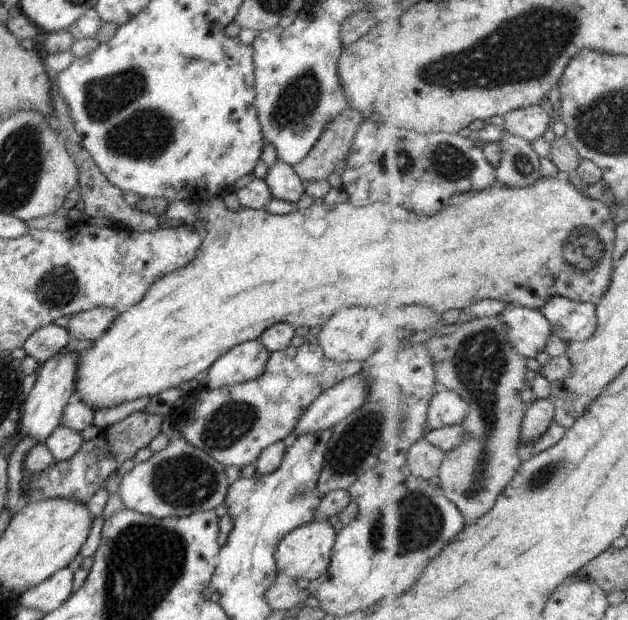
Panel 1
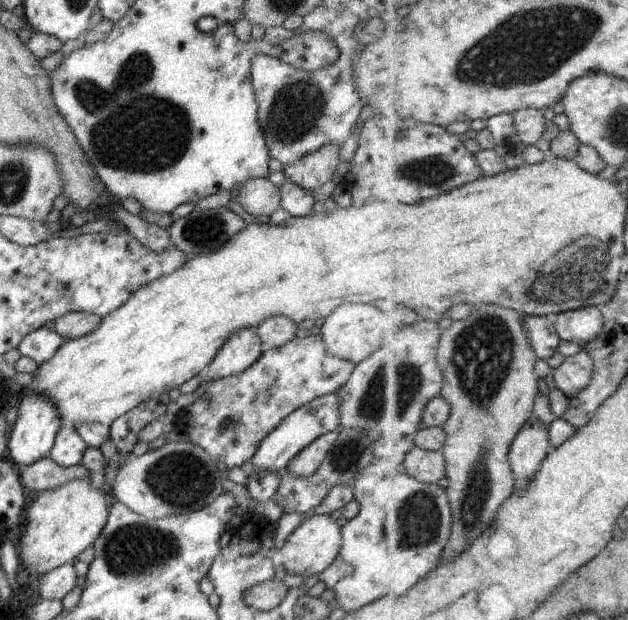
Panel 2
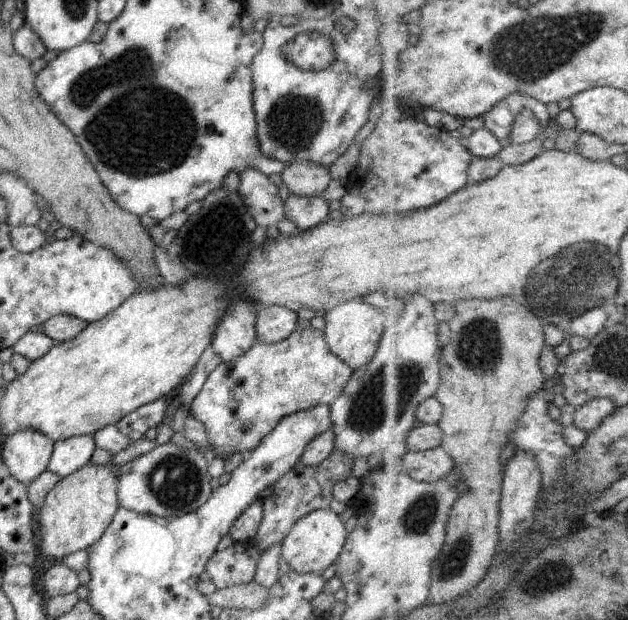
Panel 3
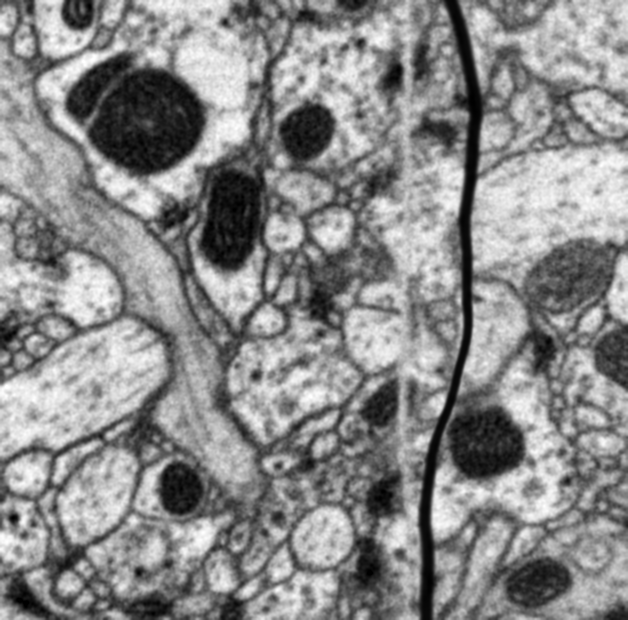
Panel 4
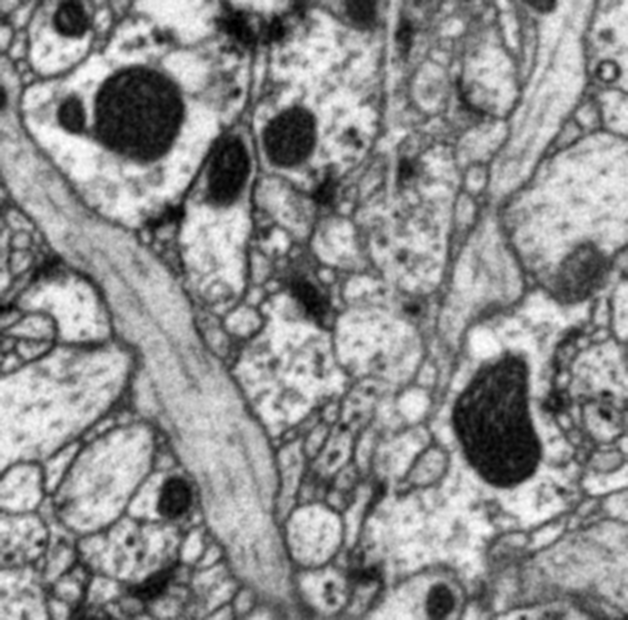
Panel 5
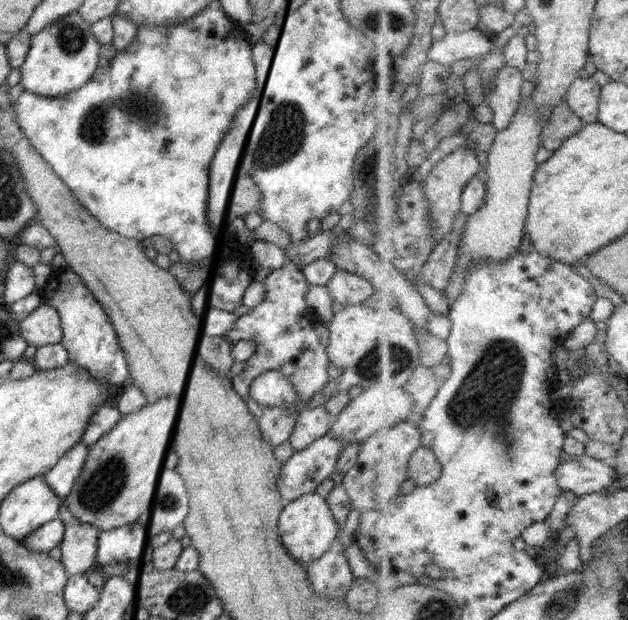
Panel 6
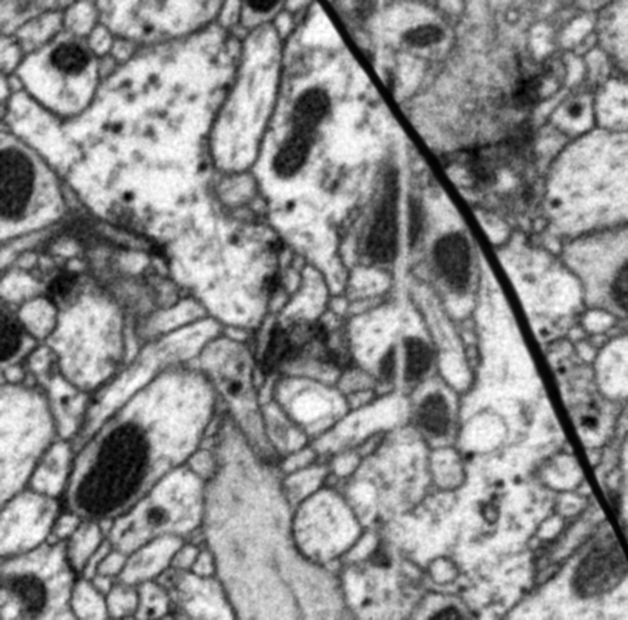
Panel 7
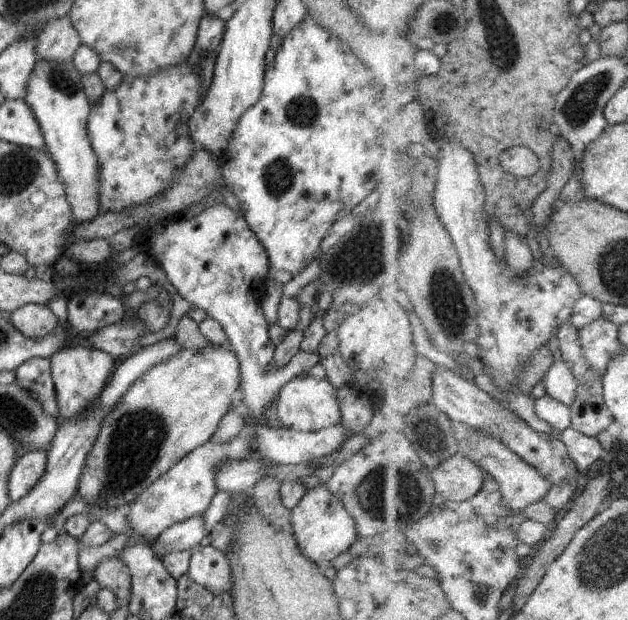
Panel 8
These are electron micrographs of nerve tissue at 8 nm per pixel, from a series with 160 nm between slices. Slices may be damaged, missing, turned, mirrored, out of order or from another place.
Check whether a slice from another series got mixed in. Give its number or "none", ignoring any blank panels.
none

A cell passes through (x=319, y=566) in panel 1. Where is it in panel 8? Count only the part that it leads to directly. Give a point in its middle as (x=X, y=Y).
(x=322, y=529)

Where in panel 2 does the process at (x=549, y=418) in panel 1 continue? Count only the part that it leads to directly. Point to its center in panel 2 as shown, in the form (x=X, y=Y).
(x=533, y=444)

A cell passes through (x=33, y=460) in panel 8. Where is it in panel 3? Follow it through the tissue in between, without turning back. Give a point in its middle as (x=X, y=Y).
(x=70, y=454)

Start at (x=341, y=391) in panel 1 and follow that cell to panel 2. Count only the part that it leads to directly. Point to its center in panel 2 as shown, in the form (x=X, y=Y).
(x=319, y=416)

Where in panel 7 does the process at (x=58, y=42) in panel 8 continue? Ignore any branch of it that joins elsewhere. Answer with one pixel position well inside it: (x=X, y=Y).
(x=79, y=18)

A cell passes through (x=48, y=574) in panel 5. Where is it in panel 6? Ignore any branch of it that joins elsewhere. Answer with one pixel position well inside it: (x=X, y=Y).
(x=77, y=551)

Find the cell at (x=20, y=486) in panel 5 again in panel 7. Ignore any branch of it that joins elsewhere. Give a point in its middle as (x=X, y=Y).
(x=24, y=522)

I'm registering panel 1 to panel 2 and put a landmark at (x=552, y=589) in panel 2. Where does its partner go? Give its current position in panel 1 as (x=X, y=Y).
(x=552, y=589)

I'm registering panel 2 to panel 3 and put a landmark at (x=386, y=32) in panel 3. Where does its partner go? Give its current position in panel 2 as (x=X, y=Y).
(x=386, y=32)

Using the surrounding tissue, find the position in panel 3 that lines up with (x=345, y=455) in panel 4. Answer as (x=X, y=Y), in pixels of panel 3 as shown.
(x=335, y=455)

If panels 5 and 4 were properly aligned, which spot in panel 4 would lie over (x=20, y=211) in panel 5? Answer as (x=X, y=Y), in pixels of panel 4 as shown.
(x=24, y=211)

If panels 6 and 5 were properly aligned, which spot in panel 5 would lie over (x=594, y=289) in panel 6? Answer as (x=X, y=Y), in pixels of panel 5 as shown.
(x=598, y=290)

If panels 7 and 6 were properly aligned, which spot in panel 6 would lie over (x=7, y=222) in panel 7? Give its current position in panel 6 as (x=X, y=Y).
(x=8, y=225)

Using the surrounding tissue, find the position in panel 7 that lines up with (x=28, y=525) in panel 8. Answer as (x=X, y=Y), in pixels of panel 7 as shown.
(x=30, y=524)

